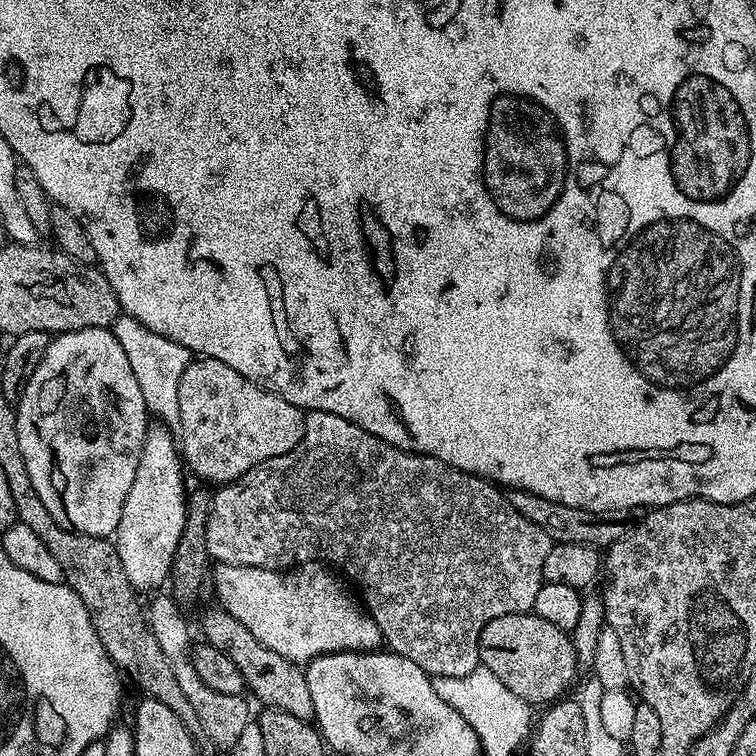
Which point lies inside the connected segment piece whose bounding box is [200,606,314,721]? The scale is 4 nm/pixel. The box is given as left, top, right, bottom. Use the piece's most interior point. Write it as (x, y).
(279, 683)

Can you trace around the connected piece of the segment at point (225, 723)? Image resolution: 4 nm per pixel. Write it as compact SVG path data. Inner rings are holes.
M153 595L151 597L153 600L146 604L146 623L152 635L156 637L158 646L162 646L162 654L166 654L170 662L170 670L174 670L174 678L178 678L178 687L182 689L182 694L186 694L186 702L190 702L194 714L198 714L198 722L202 722L204 740L221 750L232 748L234 742L238 742L238 734L242 734L242 726L250 723L245 697L218 694L218 690L210 690L210 686L206 686L202 678L198 678L198 672L192 665L190 643L188 644L188 624L184 621L185 613L171 595L155 596Z

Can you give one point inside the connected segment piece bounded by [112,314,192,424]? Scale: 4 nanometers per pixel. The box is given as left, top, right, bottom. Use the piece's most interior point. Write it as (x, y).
(158, 363)

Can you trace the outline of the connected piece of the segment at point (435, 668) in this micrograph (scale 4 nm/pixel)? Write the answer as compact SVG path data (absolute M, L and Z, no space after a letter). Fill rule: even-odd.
M308 412L305 415L304 437L298 442L298 446L294 446L294 450L254 466L231 484L217 487L212 497L212 506L208 510L206 526L206 550L216 564L291 570L301 562L312 562L319 557L321 561L335 566L358 589L359 599L374 618L374 622L378 622L384 644L397 656L414 662L414 666L418 666L431 677L470 674L480 664L480 631L484 629L486 622L502 618L506 614L532 612L534 598L538 598L538 590L546 582L542 566L546 566L546 554L550 554L553 543L546 530L534 526L534 522L522 518L522 514L518 514L518 510L510 506L507 495L491 480L452 468L433 456L396 448L382 438L362 430L354 422L338 418L338 414L329 412Z

